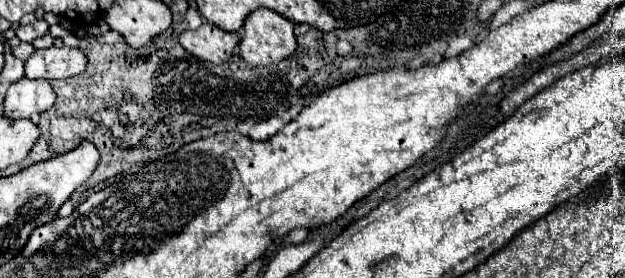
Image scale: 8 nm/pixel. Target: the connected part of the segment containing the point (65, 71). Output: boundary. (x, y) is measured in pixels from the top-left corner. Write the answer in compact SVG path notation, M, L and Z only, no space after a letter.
M48 47L38 49L26 61L26 77L30 79L66 79L82 73L88 57L82 49L74 47Z

